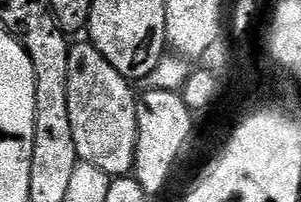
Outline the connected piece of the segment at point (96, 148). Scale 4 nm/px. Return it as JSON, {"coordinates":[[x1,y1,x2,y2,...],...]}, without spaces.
{"coordinates":[[88,40,71,45,68,74,68,116,79,161,100,168,111,178,127,177,134,169,136,140,139,136,138,98,131,88,131,81,120,76]]}

